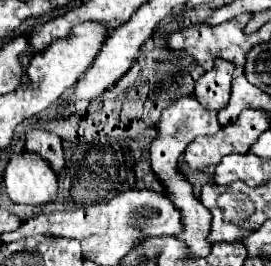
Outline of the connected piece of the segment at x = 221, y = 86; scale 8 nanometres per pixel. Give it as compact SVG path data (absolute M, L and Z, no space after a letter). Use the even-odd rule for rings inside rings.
M222 58L214 60L214 68L210 72L204 72L196 80L194 96L196 100L208 108L208 110L222 110L230 98L230 82L234 78L236 66L232 62L226 62Z

